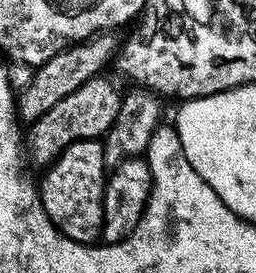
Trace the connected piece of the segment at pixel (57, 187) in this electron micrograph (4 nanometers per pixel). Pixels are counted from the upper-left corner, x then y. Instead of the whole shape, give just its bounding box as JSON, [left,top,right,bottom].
[38,138,106,243]

